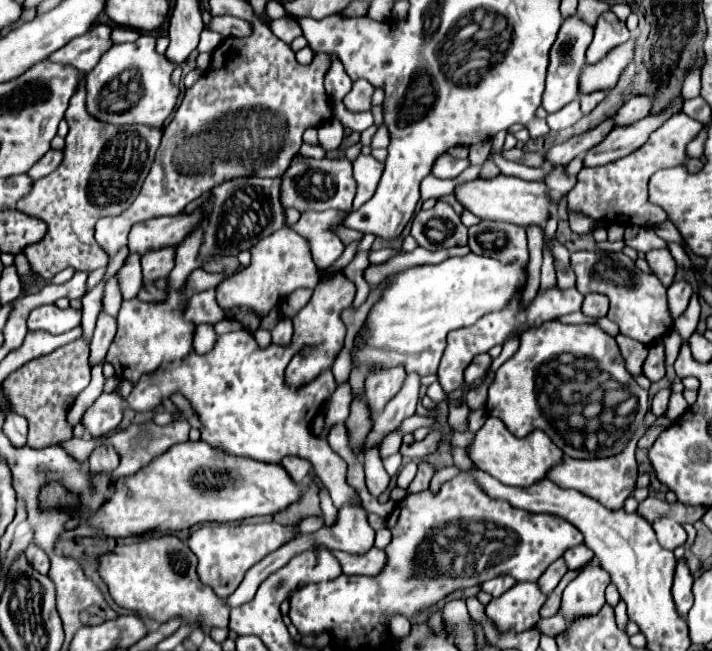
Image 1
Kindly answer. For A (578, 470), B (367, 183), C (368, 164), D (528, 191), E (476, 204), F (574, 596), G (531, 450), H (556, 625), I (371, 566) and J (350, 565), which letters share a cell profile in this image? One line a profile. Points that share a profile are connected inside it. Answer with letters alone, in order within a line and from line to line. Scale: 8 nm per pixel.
A
B C
D E
F
G
H
I J

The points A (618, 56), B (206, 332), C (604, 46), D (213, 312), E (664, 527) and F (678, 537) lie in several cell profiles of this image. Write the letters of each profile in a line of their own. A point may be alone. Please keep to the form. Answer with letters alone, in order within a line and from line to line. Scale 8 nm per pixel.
A
B
C
D
E F

